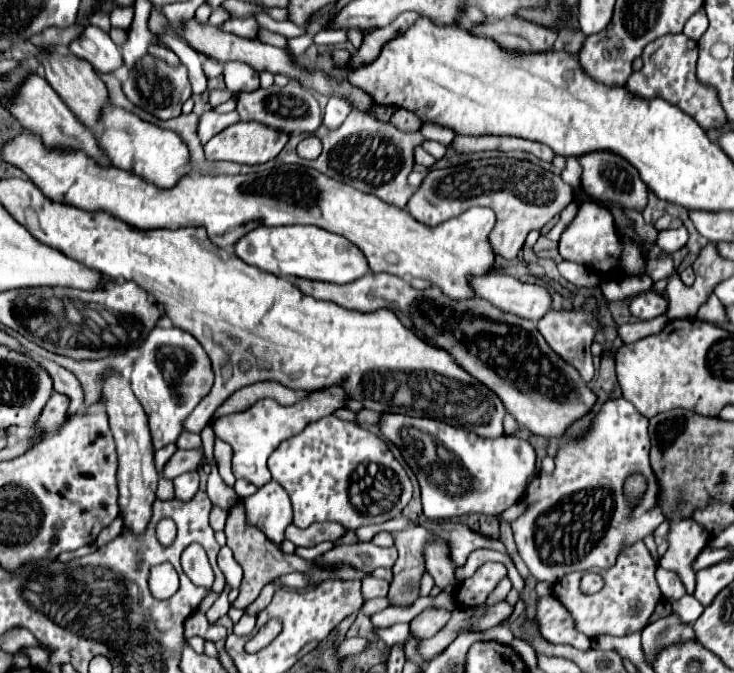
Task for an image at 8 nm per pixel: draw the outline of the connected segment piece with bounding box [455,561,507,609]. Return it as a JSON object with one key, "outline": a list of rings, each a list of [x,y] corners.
{"outline":[[[485,563],[481,565],[475,575],[461,583],[461,587],[455,591],[455,603],[457,607],[471,609],[477,605],[483,605],[489,593],[499,585],[499,581],[507,577],[507,567],[503,563]]]}

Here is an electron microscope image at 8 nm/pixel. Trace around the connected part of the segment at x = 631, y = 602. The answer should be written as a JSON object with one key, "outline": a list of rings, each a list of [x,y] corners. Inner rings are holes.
{"outline":[[[635,543],[633,547],[625,547],[617,557],[617,563],[607,571],[597,571],[605,577],[605,585],[601,591],[587,595],[581,591],[581,573],[565,575],[555,587],[555,597],[569,609],[577,627],[593,637],[599,633],[635,633],[643,631],[651,623],[651,615],[655,607],[663,601],[661,589],[655,579],[655,559],[651,557],[645,543]]]}

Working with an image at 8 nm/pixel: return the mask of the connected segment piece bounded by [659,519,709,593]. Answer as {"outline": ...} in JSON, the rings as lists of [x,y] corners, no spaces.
{"outline":[[[683,519],[677,523],[671,523],[669,535],[667,535],[667,561],[661,561],[659,565],[671,571],[677,571],[681,575],[681,581],[687,587],[687,593],[693,593],[695,587],[695,573],[691,571],[693,559],[699,555],[701,547],[705,547],[709,541],[709,535],[705,535],[703,527],[699,527],[693,519]]]}

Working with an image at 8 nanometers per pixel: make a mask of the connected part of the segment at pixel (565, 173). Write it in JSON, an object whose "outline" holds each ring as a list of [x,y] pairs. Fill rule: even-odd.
{"outline":[[[566,157],[566,167],[561,173],[563,181],[569,184],[574,190],[580,185],[582,168],[574,157]]]}

